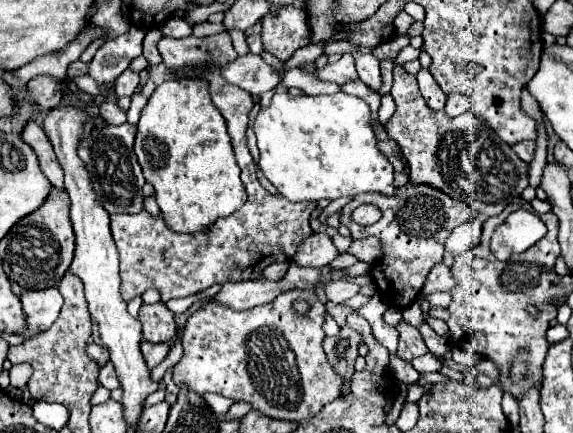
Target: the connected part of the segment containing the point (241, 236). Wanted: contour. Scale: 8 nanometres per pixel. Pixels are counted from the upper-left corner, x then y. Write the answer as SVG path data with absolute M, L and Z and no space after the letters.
M218 72L214 74L198 74L200 78L206 78L212 88L212 102L216 108L222 112L228 124L228 136L232 138L234 154L238 160L238 166L242 168L242 182L248 192L246 204L232 216L222 218L220 222L214 222L208 226L208 230L200 230L200 234L176 234L174 230L168 230L168 224L164 222L164 216L152 216L146 210L140 214L112 214L110 216L110 228L112 236L116 242L116 248L120 252L120 264L122 264L122 298L126 302L134 300L136 296L144 294L148 288L156 288L162 296L162 302L170 298L180 298L180 296L192 296L198 294L214 284L224 284L224 282L240 282L240 280L264 280L264 268L274 264L274 262L288 262L296 254L296 248L304 238L312 234L310 228L310 214L316 208L316 202L288 202L282 196L270 194L258 180L256 176L256 160L250 154L248 148L248 122L250 122L250 110L254 108L254 98L246 90L240 90L238 86L228 84Z

